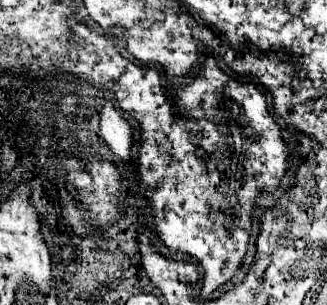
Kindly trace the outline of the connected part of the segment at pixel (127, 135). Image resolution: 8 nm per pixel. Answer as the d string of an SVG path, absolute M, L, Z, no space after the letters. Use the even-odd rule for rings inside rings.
M105 102L103 114L101 114L101 136L107 142L107 146L123 160L131 158L131 140L133 140L133 128L127 124L125 118L115 110L113 102Z

